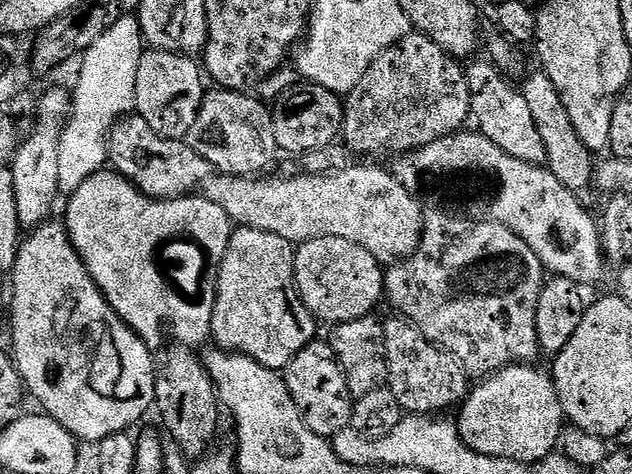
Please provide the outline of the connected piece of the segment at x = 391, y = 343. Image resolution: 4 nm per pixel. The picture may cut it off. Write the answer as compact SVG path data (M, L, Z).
M399 314L393 317L393 320L385 319L383 325L388 355L387 387L397 398L398 406L408 414L440 414L443 408L455 409L463 404L470 391L470 377L459 358L424 339L411 320Z

